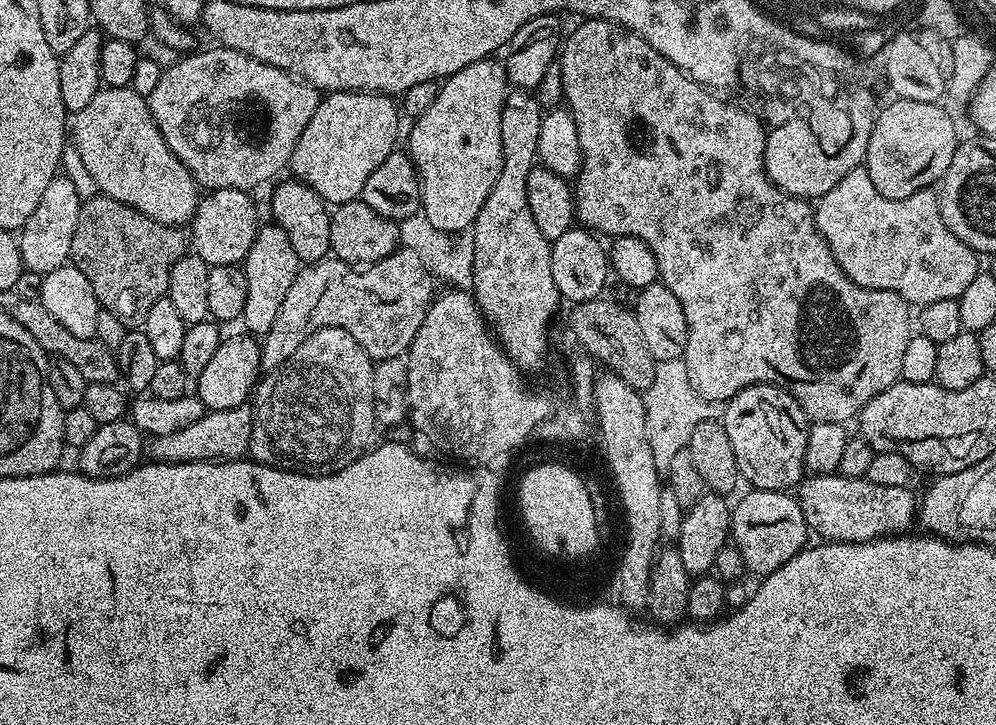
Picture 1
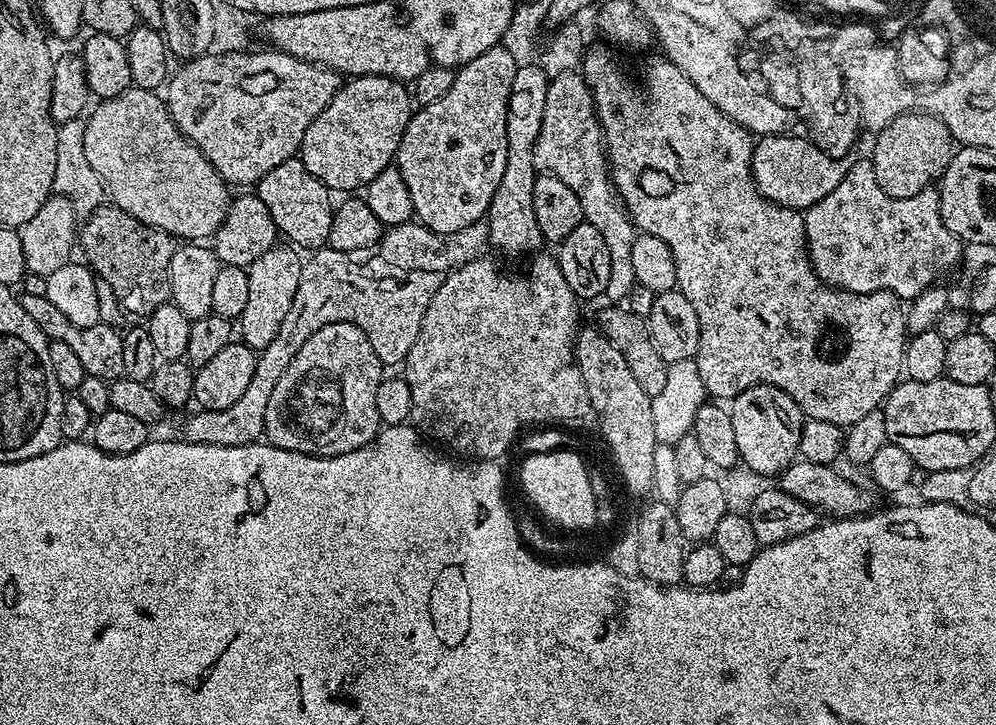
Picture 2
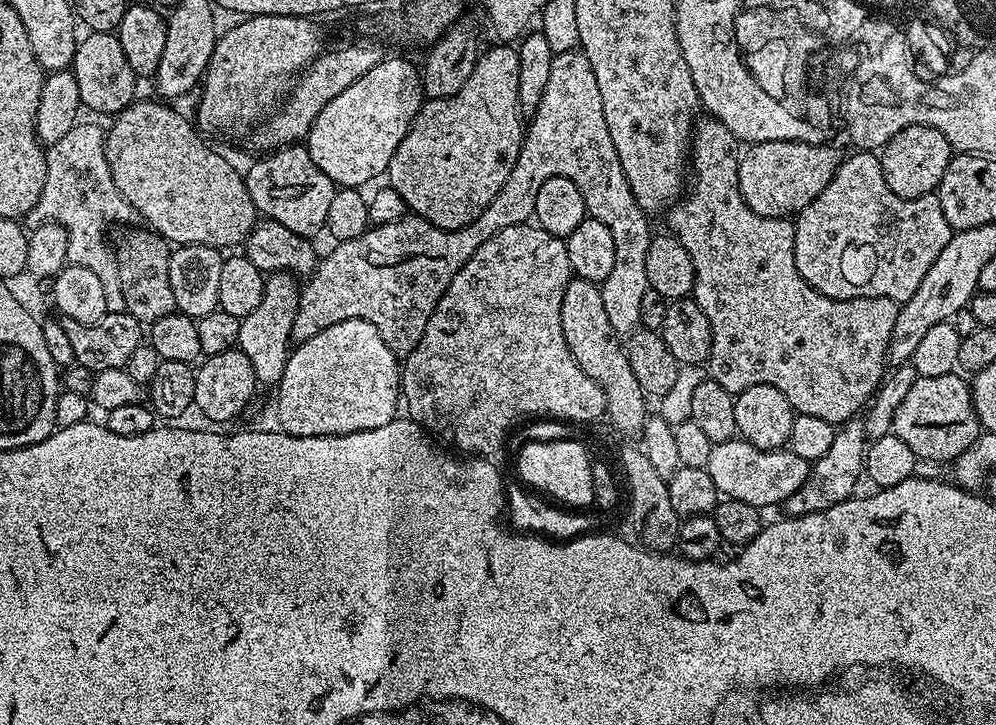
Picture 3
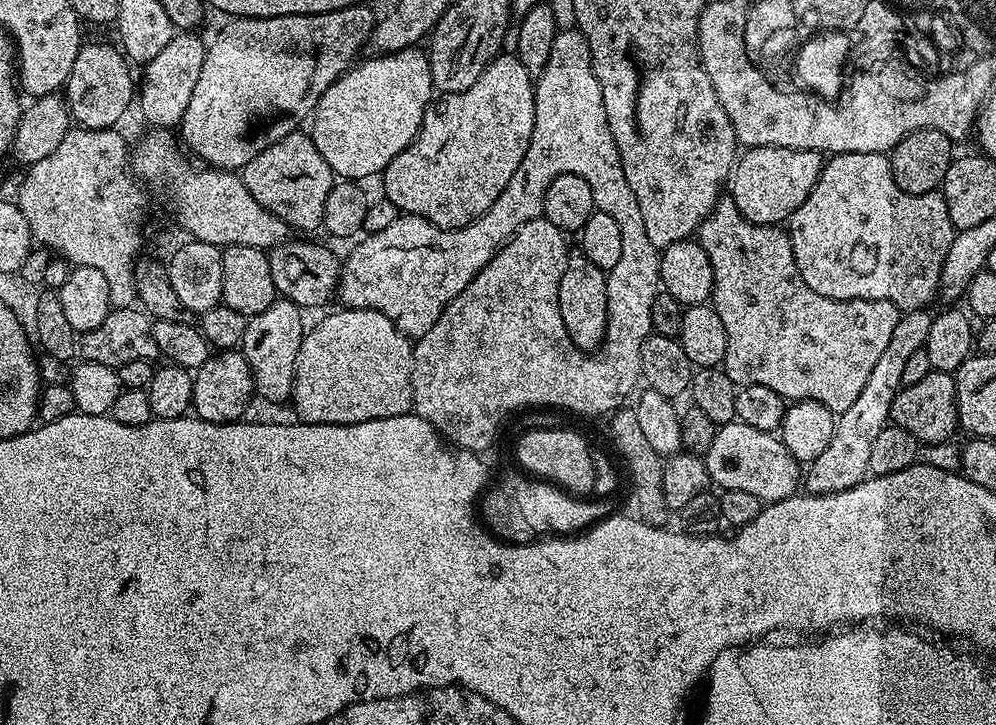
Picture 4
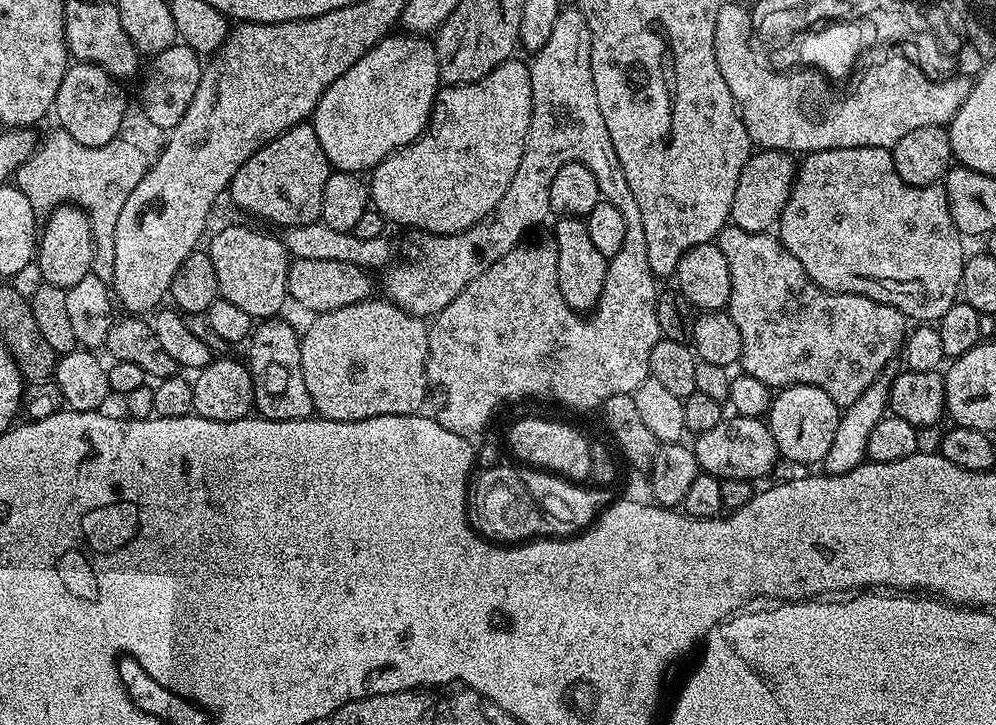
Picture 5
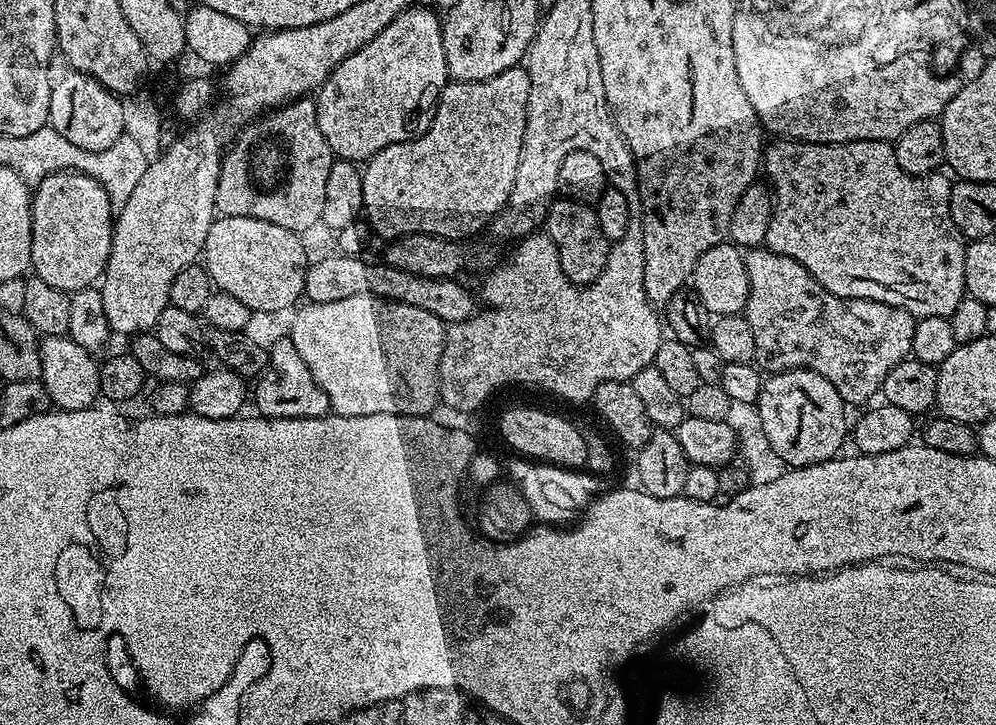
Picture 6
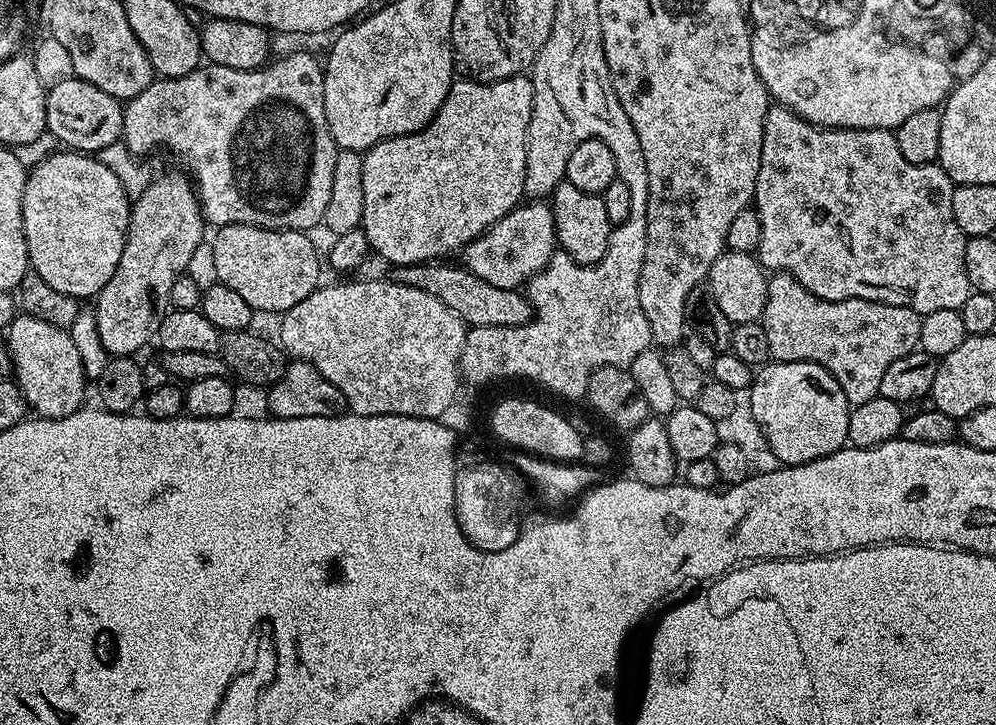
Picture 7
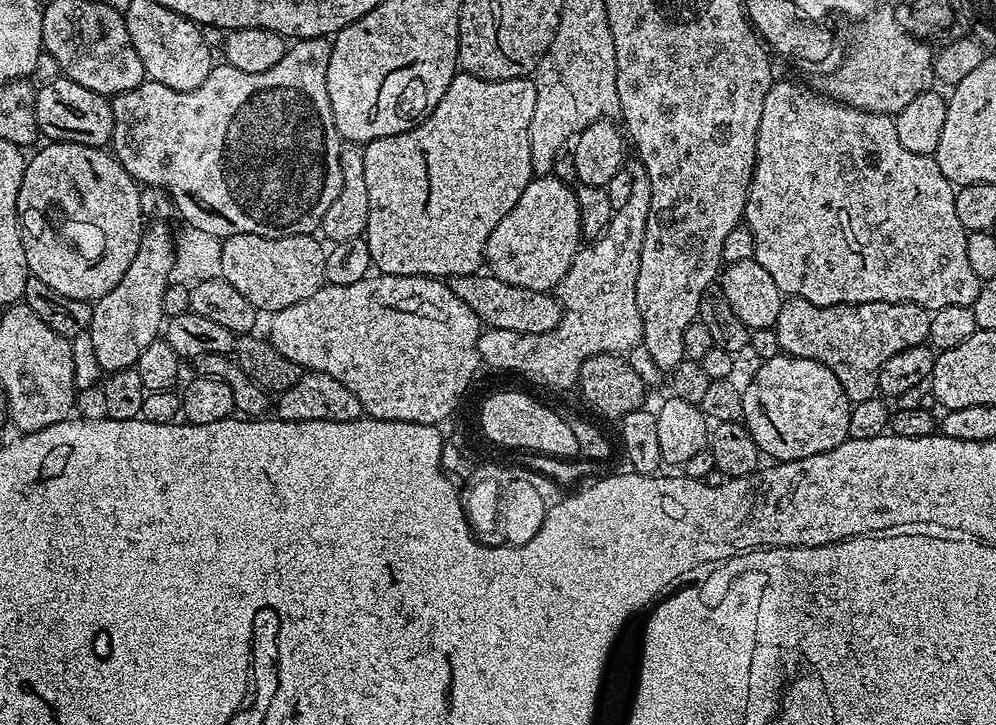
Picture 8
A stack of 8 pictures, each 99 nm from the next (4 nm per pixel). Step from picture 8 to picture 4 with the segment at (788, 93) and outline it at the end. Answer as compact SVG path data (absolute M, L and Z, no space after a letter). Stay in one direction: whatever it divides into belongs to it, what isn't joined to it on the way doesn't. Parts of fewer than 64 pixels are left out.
M837 152L825 159L824 169L820 172L814 190L810 190L806 202L802 202L802 206L798 206L798 210L794 210L794 214L787 221L786 231L792 243L796 265L802 274L802 282L806 286L810 286L810 290L814 290L814 294L822 294L826 298L834 298L835 300L888 300L901 310L911 310L928 308L931 305L931 300L937 299L942 262L946 258L946 250L950 250L950 242L956 237L958 230L950 222L950 210L946 210L946 202L939 191L910 194L906 190L902 190L898 186L898 182L894 182L892 161L885 153Z

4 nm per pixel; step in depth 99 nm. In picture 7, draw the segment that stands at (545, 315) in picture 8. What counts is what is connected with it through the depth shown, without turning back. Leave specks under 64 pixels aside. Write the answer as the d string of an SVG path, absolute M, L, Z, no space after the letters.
M429 262L426 264L401 264L395 269L394 278L406 286L414 286L418 290L426 290L433 298L438 298L442 306L450 306L458 318L464 320L465 325L474 328L489 328L502 326L503 328L517 328L527 324L534 315L534 309L523 291L515 288L493 286L478 278L469 268L452 262Z

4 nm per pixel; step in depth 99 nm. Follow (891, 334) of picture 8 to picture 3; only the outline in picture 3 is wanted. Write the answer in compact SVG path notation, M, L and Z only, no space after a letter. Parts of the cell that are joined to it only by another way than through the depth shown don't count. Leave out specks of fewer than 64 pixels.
M711 118L697 119L692 134L690 145L690 187L686 195L677 200L667 213L666 219L670 227L671 235L686 246L686 254L694 262L694 286L691 299L706 314L710 322L710 334L712 345L706 361L706 372L711 380L718 382L722 390L733 394L745 392L750 386L774 386L774 390L782 390L786 394L786 402L790 402L793 413L810 418L822 418L822 422L830 422L834 425L845 424L846 421L859 417L868 408L870 401L880 389L886 375L886 361L888 359L888 347L890 346L890 332L894 330L894 318L898 318L897 301L885 296L859 296L853 300L835 300L804 282L802 274L798 274L798 266L794 262L794 234L795 223L783 216L763 216L754 214L750 206L746 206L746 198L742 198L742 190L738 186L738 166L740 165L740 152L738 141L722 122Z

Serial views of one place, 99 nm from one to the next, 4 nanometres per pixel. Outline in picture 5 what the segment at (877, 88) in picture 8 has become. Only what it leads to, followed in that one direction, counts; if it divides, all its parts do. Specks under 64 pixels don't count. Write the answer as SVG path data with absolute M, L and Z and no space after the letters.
M717 22L714 26L714 54L718 58L718 70L722 70L722 78L726 78L730 94L734 94L736 107L740 110L740 121L746 126L753 145L764 150L789 154L862 146L891 150L899 140L906 138L906 134L910 134L910 130L918 130L922 126L951 124L954 114L958 114L962 102L966 102L972 89L972 80L959 74L952 75L946 81L932 82L911 59L910 63L904 63L904 68L900 68L900 82L894 74L894 82L890 82L888 90L866 88L866 94L858 92L855 97L842 101L829 93L829 88L825 87L820 76L809 75L805 66L798 67L797 72L771 72L770 69L763 68L752 57L752 40L754 41L754 33L748 28L722 28L722 22Z

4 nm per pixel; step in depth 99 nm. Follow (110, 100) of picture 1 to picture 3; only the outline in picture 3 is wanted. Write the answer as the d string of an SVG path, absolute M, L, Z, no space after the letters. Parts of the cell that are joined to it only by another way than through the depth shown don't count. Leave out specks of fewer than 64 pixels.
M137 99L129 108L124 108L121 112L115 113L112 125L107 125L106 135L104 138L104 153L106 154L106 162L110 168L110 174L114 178L114 186L122 194L122 198L126 198L126 202L130 202L133 213L137 217L141 216L143 223L147 225L153 232L157 232L159 236L163 236L168 241L169 245L179 246L182 244L201 244L202 246L210 246L211 248L219 248L227 250L235 246L243 245L244 241L248 239L253 228L258 223L258 213L254 202L250 198L250 194L244 185L244 177L241 169L236 169L226 157L220 152L215 152L208 143L205 137L198 131L195 123L191 119L188 120L180 112L175 112L171 108L173 106L168 102L161 102L156 100Z

